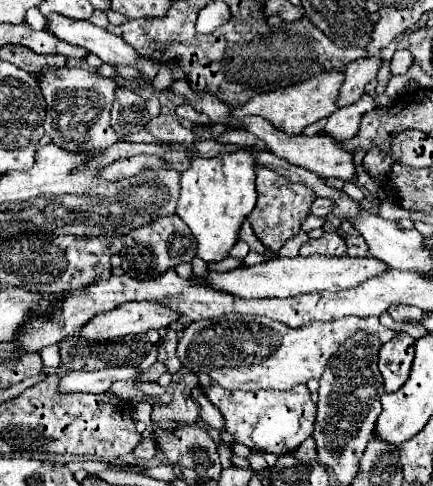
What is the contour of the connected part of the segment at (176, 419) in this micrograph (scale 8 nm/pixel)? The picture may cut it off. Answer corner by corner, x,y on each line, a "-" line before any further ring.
185,374
173,392
173,402
153,406
151,414
151,420
155,423
153,428
175,430
175,428
181,428
183,424
193,424
199,416
199,408
191,400
191,390
197,386
199,386
197,376

